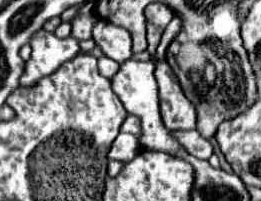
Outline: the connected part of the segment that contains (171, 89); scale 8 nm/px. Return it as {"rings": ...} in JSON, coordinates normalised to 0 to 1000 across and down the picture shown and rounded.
{"rings":[[[594,284],[594,383],[609,413],[617,582],[648,647],[743,647],[755,577],[732,502],[701,473],[686,403],[655,323],[632,294]]]}

